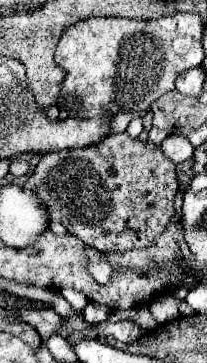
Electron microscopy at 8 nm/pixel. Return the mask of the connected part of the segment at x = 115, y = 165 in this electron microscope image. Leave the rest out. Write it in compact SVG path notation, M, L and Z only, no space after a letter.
M127 133L107 135L99 145L89 145L83 149L63 149L55 153L45 153L29 181L23 185L33 191L39 201L47 207L51 221L59 221L67 231L79 237L83 243L93 245L99 251L119 251L141 249L155 243L155 239L167 229L167 223L175 215L173 199L177 193L175 165L161 153L159 145L143 143L129 137Z

